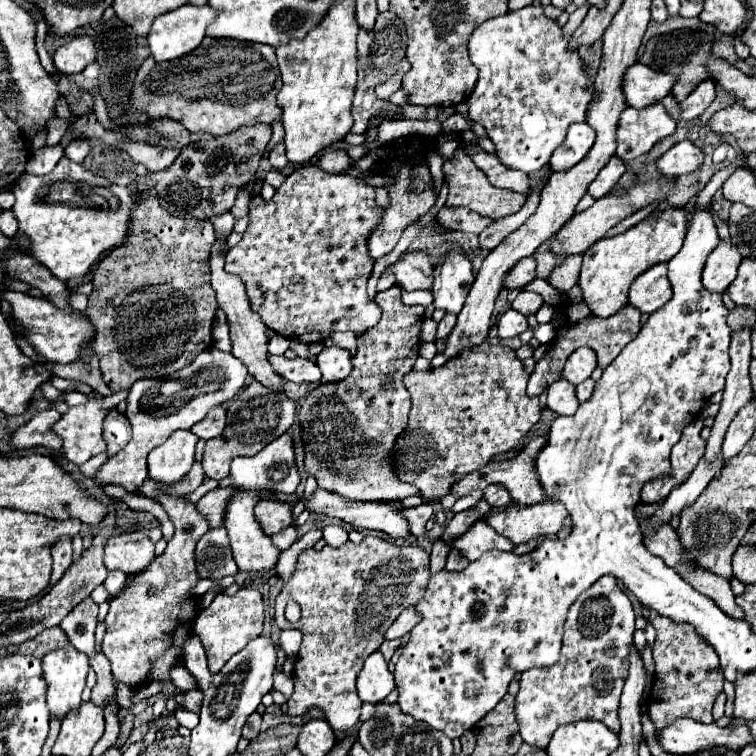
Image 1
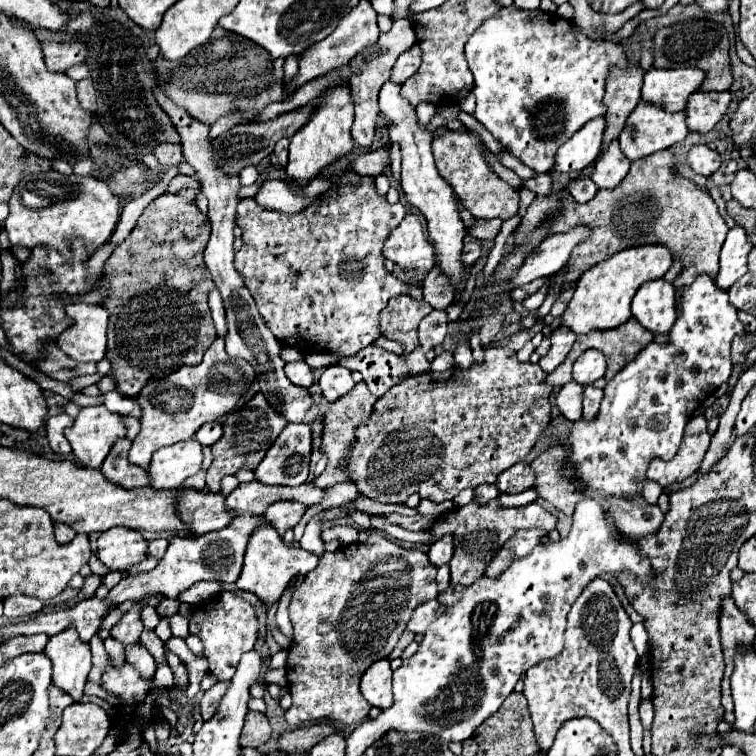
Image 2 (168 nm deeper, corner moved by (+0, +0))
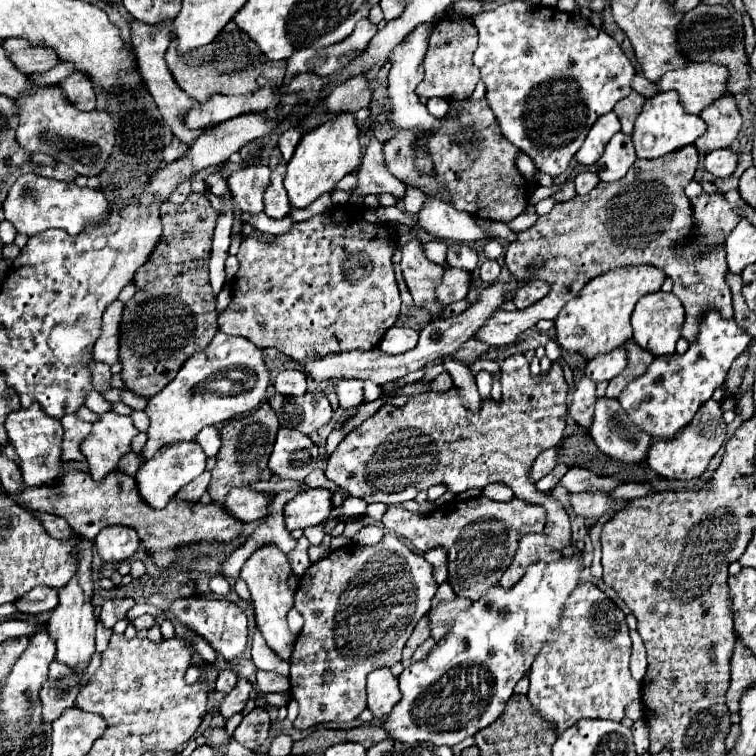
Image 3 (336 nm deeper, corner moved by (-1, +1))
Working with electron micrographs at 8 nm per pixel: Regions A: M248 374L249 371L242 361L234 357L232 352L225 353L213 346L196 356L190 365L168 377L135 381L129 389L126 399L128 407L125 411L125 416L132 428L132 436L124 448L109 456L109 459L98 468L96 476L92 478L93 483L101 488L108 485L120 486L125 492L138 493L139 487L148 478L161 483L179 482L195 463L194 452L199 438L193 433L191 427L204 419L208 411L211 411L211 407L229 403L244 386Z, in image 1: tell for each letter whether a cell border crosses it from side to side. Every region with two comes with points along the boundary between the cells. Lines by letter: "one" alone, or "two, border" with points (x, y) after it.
A: two, border (190, 430), (174, 430), (146, 456), (146, 468), (149, 477)

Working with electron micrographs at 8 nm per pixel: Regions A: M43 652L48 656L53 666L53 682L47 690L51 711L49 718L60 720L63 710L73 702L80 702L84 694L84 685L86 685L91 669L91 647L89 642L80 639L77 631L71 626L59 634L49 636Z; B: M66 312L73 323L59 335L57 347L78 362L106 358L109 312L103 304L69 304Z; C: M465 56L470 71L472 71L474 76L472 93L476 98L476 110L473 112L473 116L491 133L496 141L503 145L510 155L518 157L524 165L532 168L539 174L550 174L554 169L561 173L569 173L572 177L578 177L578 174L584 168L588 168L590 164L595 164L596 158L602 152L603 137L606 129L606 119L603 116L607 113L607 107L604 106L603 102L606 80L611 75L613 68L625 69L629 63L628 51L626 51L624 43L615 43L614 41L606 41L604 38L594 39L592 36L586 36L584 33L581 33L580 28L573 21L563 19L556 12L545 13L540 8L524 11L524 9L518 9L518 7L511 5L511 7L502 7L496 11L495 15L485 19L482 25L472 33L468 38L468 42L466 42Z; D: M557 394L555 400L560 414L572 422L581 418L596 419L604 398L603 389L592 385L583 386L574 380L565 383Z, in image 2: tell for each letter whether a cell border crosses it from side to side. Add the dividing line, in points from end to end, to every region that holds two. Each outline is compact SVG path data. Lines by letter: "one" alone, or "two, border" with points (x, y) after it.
A: two, border (53, 681), (63, 690), (74, 701)
B: one
C: two, border (602, 116), (599, 115), (588, 120), (555, 152), (553, 168)
D: two, border (585, 386), (582, 398), (582, 417)

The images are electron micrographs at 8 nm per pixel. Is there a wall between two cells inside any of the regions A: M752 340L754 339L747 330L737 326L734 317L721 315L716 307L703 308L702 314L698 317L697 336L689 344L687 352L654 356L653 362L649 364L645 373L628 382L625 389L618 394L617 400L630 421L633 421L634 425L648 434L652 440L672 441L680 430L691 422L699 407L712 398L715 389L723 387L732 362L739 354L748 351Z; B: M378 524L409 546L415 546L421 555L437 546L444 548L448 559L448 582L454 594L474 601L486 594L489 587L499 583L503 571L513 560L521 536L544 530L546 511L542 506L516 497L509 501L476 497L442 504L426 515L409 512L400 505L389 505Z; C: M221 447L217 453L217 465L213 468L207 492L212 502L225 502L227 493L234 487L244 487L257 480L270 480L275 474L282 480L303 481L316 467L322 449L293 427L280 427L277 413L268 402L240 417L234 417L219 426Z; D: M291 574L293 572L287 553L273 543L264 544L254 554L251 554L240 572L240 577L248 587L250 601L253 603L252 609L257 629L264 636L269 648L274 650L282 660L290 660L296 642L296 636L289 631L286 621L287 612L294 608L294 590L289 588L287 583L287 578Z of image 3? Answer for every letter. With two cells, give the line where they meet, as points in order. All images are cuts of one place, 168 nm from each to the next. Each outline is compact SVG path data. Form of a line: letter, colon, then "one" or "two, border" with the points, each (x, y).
A: one
B: one
C: two, border (280, 427), (276, 431), (272, 449), (268, 455), (267, 467), (272, 473)
D: one

